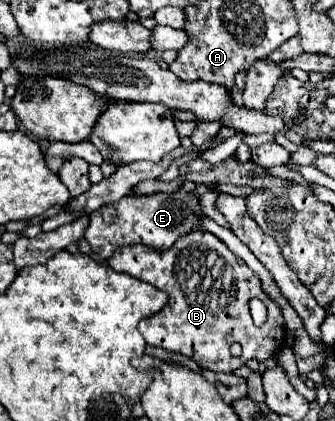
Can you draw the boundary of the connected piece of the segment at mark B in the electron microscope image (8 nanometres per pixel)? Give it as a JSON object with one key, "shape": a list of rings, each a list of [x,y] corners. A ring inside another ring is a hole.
{"shape":[[[201,229],[183,235],[177,239],[175,247],[169,247],[169,251],[153,251],[151,247],[141,245],[121,247],[121,251],[107,263],[113,271],[123,271],[135,279],[147,281],[169,295],[167,307],[139,323],[139,331],[149,345],[181,353],[193,359],[199,367],[217,373],[233,373],[249,359],[265,361],[283,347],[283,335],[287,331],[281,307],[265,295],[259,277],[245,265],[245,261],[231,253],[227,245],[209,231]],[[253,297],[261,299],[267,307],[267,323],[261,327],[255,327],[249,313],[249,301]],[[233,343],[241,343],[241,357],[229,353]]]}

